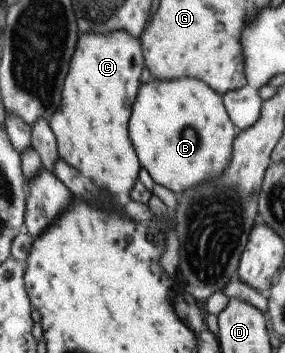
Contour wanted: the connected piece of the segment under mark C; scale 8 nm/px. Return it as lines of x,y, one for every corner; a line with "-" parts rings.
127,33
81,35
60,90
59,107
48,121
59,159
118,201
126,200
140,169
127,123
143,71
141,55
137,39

